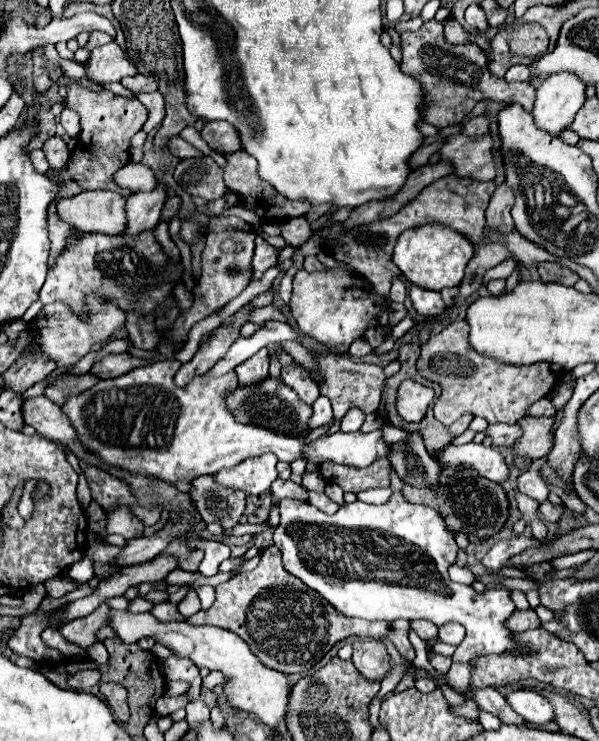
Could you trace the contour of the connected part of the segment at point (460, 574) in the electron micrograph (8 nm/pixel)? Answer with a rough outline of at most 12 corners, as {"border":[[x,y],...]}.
{"border":[[449,567],[451,581],[471,585],[475,575],[459,567]]}

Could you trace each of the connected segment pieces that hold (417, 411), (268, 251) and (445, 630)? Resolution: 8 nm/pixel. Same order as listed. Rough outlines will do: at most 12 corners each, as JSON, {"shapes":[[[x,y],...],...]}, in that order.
{"shapes":[[[405,381],[397,411],[405,421],[421,421],[427,387]],[[261,235],[255,239],[251,281],[277,263],[277,251]],[[459,623],[439,627],[439,639],[449,645],[459,645],[465,629]]]}

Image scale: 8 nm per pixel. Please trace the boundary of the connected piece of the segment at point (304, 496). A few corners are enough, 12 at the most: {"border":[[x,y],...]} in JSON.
{"border":[[275,479],[271,495],[279,501],[285,497],[309,501],[303,485]]}

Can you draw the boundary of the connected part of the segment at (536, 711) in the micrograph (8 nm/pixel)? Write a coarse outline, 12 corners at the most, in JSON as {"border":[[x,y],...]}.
{"border":[[531,689],[507,701],[531,725],[555,721],[555,709]]}

